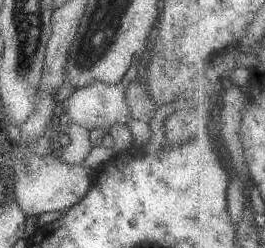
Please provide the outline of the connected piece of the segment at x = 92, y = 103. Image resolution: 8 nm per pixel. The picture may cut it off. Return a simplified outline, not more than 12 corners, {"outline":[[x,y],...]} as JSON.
{"outline":[[130,72],[115,85],[77,87],[60,113],[70,122],[124,124],[130,117],[123,94]]}

